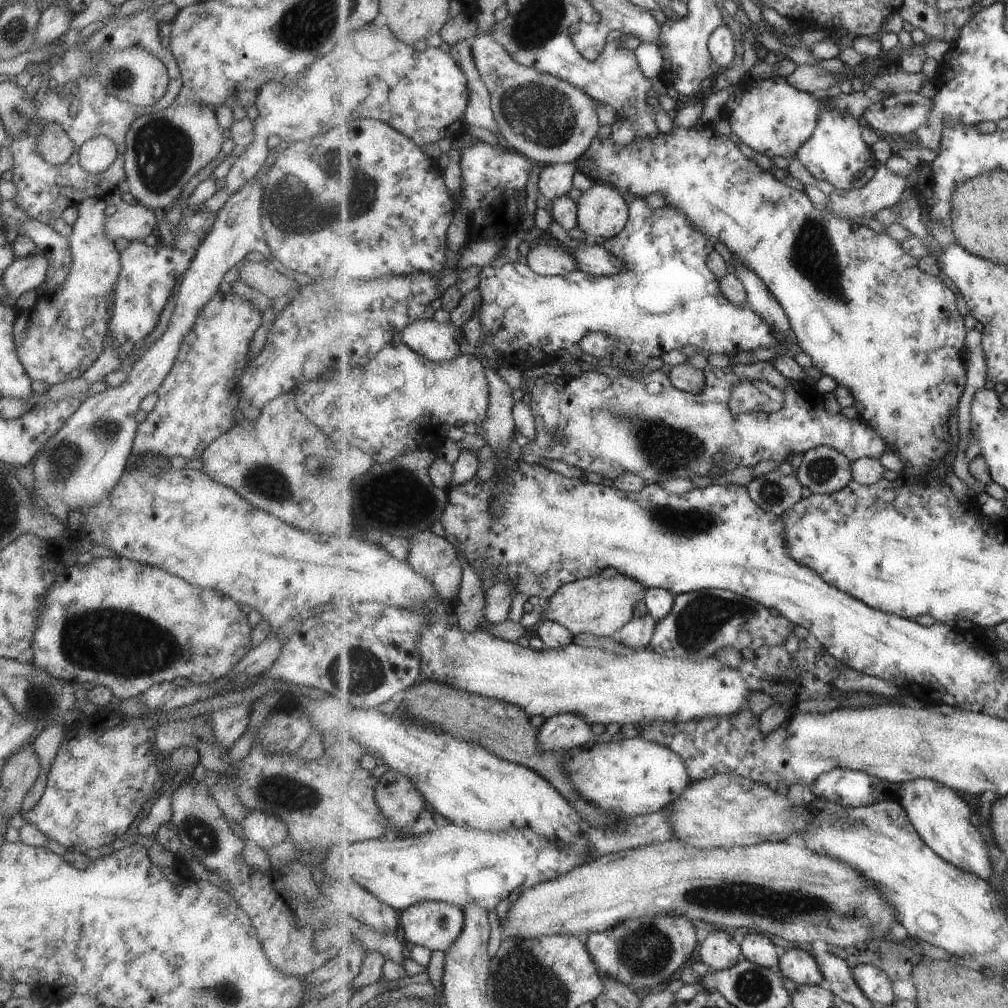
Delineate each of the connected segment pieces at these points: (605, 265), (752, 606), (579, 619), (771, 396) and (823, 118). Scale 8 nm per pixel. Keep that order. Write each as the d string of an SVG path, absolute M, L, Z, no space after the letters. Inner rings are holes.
M588 240L585 248L579 248L574 253L580 262L580 272L584 275L610 277L626 270L625 262L608 251L603 244L596 245Z
M705 589L676 596L672 611L656 624L650 646L666 657L707 661L725 647L749 648L757 654L762 646L783 645L793 628L795 623L790 618L756 600L725 589Z
M619 572L609 579L599 575L579 579L563 585L553 597L548 598L541 620L546 618L547 621L561 623L575 636L589 633L598 637L612 637L635 617L635 605L645 598L648 590L637 579Z
M745 380L732 389L730 404L735 414L757 410L775 413L785 405L785 391L779 391L763 381Z
M834 93L824 94L824 97L827 96L828 106L821 113L811 138L805 140L803 146L797 150L797 158L816 180L826 180L837 189L860 189L876 173L879 162L874 158L871 145L861 136L863 120L831 107L832 95Z

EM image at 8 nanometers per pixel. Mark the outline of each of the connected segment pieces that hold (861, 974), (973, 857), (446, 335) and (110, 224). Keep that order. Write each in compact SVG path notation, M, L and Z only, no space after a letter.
M871 963L857 965L854 977L861 990L877 1005L892 1005L897 997L893 992L893 981L888 972Z
M918 778L901 783L899 802L910 814L918 833L939 855L970 873L978 874L986 881L993 876L993 862L987 844L977 826L971 822L971 806L959 796L959 792L935 779Z
M433 318L412 322L398 335L419 354L431 361L443 362L461 355L457 337L462 333L461 328L452 322L445 324Z
M121 201L115 207L115 212L106 216L104 222L104 233L112 241L125 238L141 242L160 222L160 214L141 203L128 204Z

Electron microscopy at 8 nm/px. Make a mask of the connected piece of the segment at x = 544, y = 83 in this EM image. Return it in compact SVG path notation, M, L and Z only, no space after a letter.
M490 32L480 37L476 36L472 47L477 68L491 93L495 120L499 125L501 136L506 139L508 148L528 156L542 167L575 163L582 159L593 144L595 133L599 134L601 128L595 100L582 88L561 77L517 62Z

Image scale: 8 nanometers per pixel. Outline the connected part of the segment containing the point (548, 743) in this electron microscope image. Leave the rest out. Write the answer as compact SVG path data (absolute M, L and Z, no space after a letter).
M567 713L548 718L538 732L538 748L543 751L567 751L585 743L597 743L593 740L591 725L581 715Z

